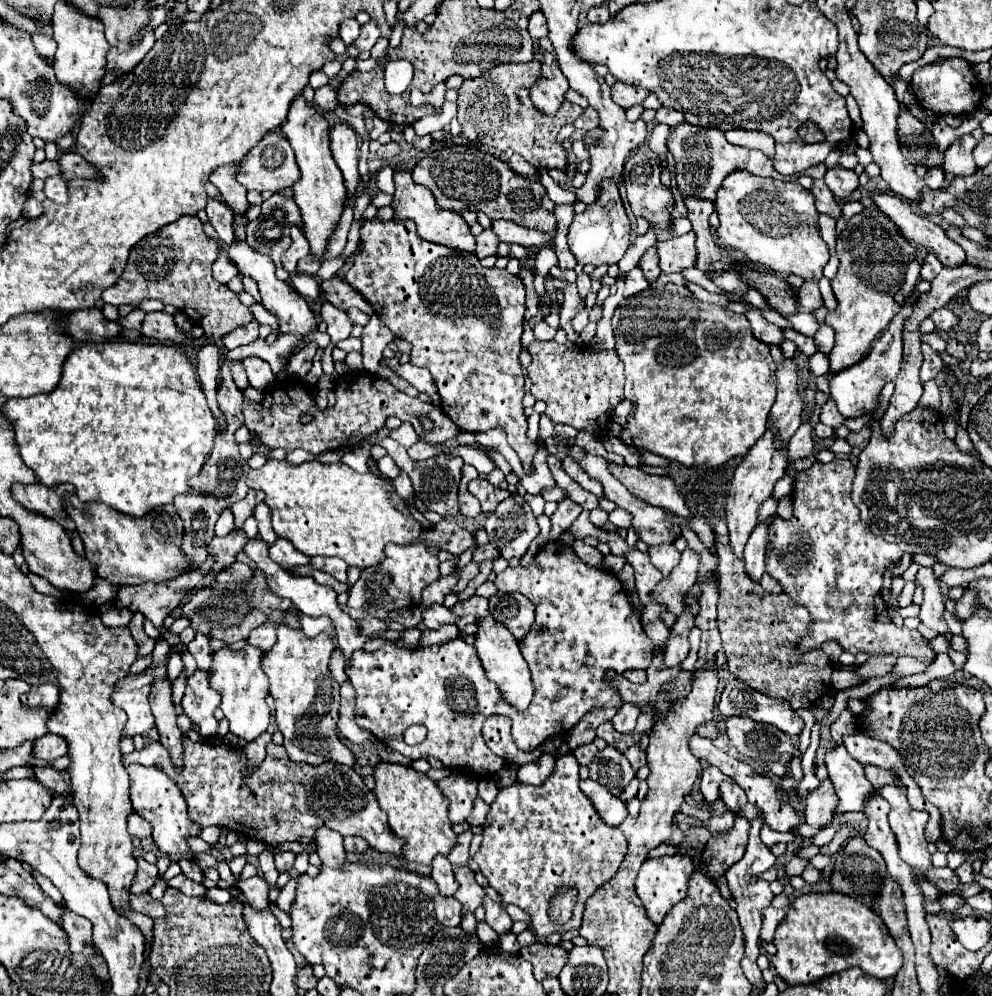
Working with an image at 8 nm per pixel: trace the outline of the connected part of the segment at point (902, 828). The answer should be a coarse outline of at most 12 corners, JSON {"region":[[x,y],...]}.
{"region":[[905,784],[879,796],[891,806],[889,826],[901,858],[915,870],[931,866],[927,812],[909,806]]}

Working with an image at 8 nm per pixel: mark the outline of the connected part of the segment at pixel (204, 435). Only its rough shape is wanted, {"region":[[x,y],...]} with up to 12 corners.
{"region":[[83,344],[9,398],[43,486],[141,518],[217,422],[167,344]]}

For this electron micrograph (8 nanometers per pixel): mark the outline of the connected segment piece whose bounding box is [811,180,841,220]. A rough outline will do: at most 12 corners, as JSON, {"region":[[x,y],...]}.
{"region":[[815,180],[811,194],[819,214],[839,220],[841,208],[823,180]]}

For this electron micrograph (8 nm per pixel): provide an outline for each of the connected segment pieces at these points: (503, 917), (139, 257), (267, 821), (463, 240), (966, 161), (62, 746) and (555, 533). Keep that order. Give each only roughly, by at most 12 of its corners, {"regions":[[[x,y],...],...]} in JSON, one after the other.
{"regions":[[[483,900],[485,922],[497,934],[509,932],[513,920],[505,906]],[[197,216],[133,246],[103,302],[159,300],[223,348],[253,314],[213,280],[219,246]],[[221,742],[123,756],[165,770],[199,826],[275,844],[327,824],[401,858],[403,838],[349,766],[283,746],[243,778]],[[395,172],[395,220],[421,238],[475,252],[469,224],[431,190]],[[971,134],[955,140],[945,154],[945,172],[975,174]],[[45,734],[33,742],[33,756],[55,760],[67,754],[61,736]],[[569,498],[561,500],[551,515],[550,541],[557,541],[561,532],[581,514],[579,504]]]}

